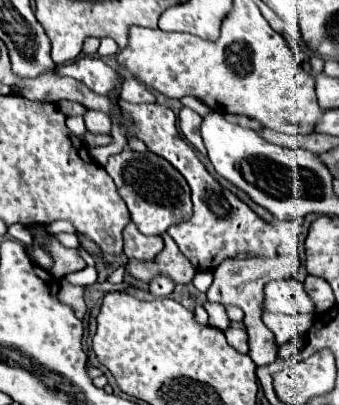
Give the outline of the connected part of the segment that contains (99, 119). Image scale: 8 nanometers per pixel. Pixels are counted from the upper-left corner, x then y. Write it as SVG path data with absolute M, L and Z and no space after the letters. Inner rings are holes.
M88 109L88 111L84 113L84 121L86 121L88 131L110 135L110 117L108 117L106 113L102 113L102 111L94 111L94 109Z

